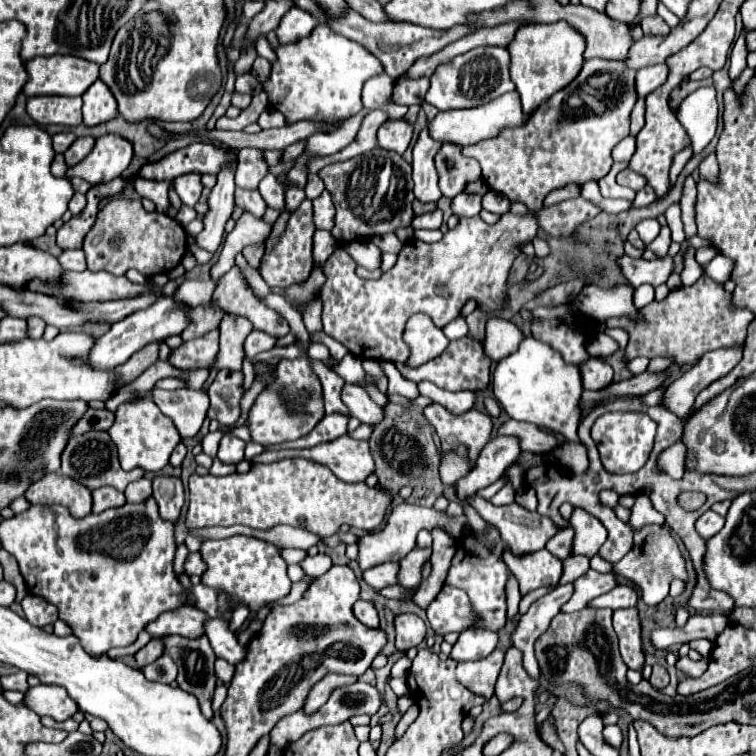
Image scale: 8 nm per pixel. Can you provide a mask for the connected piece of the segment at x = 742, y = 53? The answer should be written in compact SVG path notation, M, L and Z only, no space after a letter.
M745 31L741 33L741 37L737 37L733 51L731 51L731 67L729 67L729 77L731 81L739 79L743 69L747 67L747 47L745 47Z

